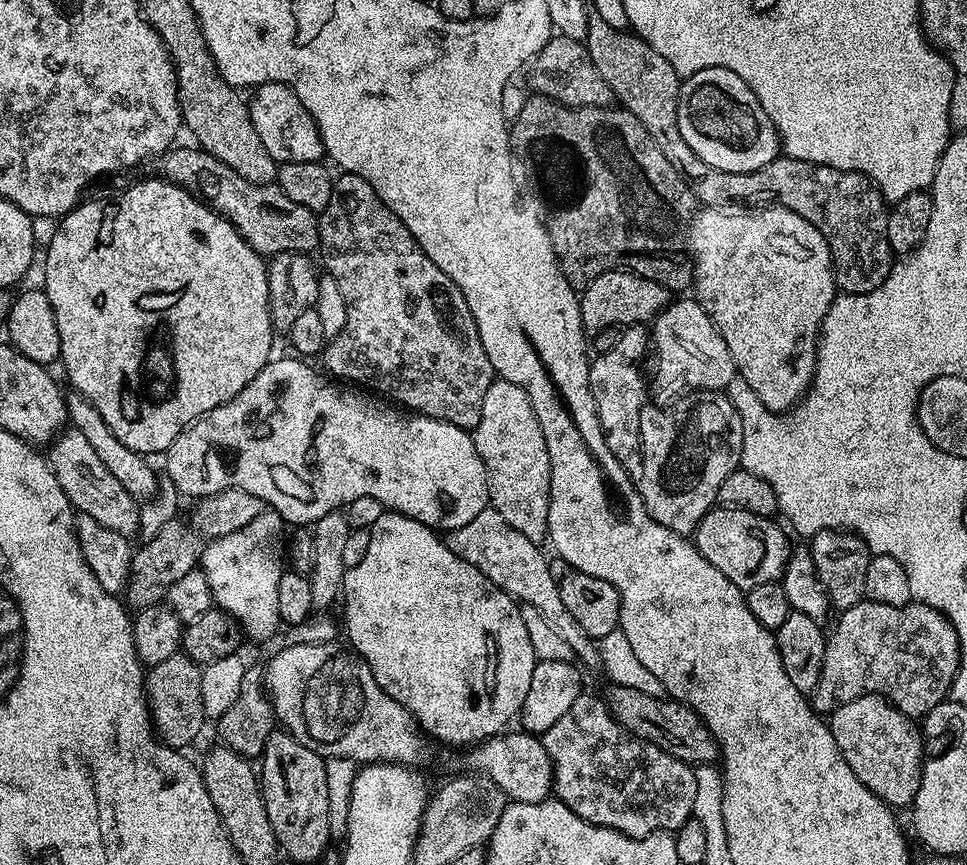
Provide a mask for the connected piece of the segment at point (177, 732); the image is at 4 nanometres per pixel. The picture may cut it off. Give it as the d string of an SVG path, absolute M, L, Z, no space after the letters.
M183 651L175 652L163 662L151 665L147 669L144 681L144 691L148 693L148 710L152 713L152 727L155 735L163 743L172 748L187 749L187 744L192 744L200 736L204 728L206 717L202 710L202 678L200 677L201 665L195 664L192 659L185 656Z

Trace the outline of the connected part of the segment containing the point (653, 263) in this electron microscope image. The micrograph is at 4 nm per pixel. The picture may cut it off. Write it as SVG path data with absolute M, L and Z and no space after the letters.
M532 94L525 99L522 114L518 114L518 118L511 125L510 136L514 141L514 152L519 163L521 160L532 171L533 178L544 187L544 196L548 199L548 216L546 215L548 237L552 243L556 261L560 263L560 269L573 288L582 290L587 284L594 282L594 278L598 278L602 274L627 268L636 271L642 278L650 278L654 282L658 282L672 294L684 294L687 293L684 292L687 288L689 291L693 287L694 264L686 249L688 248L688 230L693 216L698 211L698 201L688 183L682 178L682 174L678 174L674 170L674 166L670 166L668 159L662 155L662 150L658 150L658 146L654 146L654 138L650 138L650 134L646 134L646 126L642 126L642 122L638 122L638 118L634 118L634 114L630 114L622 106L571 108L565 104L559 104L548 96Z

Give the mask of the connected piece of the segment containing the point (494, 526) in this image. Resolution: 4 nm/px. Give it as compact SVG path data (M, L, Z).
M490 506L484 508L482 514L478 514L472 521L466 522L466 526L447 533L446 543L458 558L482 570L482 574L486 574L486 578L490 578L490 582L494 582L494 586L501 588L507 596L520 604L529 604L534 606L534 610L539 610L542 618L546 618L553 630L569 643L573 657L585 669L600 668L600 645L586 634L586 630L582 630L582 626L578 626L570 610L562 606L558 582L554 582L549 557L544 557L545 549L541 545L530 542L530 538L525 538L519 530L514 530L514 526L510 526L510 522L506 522L506 518L502 518L502 514L498 514Z

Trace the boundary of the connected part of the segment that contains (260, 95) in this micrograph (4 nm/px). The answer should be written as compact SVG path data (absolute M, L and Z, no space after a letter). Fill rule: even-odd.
M262 84L252 94L250 107L254 130L258 130L258 138L262 138L262 146L270 150L270 154L277 162L289 164L290 162L314 162L325 159L324 143L310 110L286 85Z

